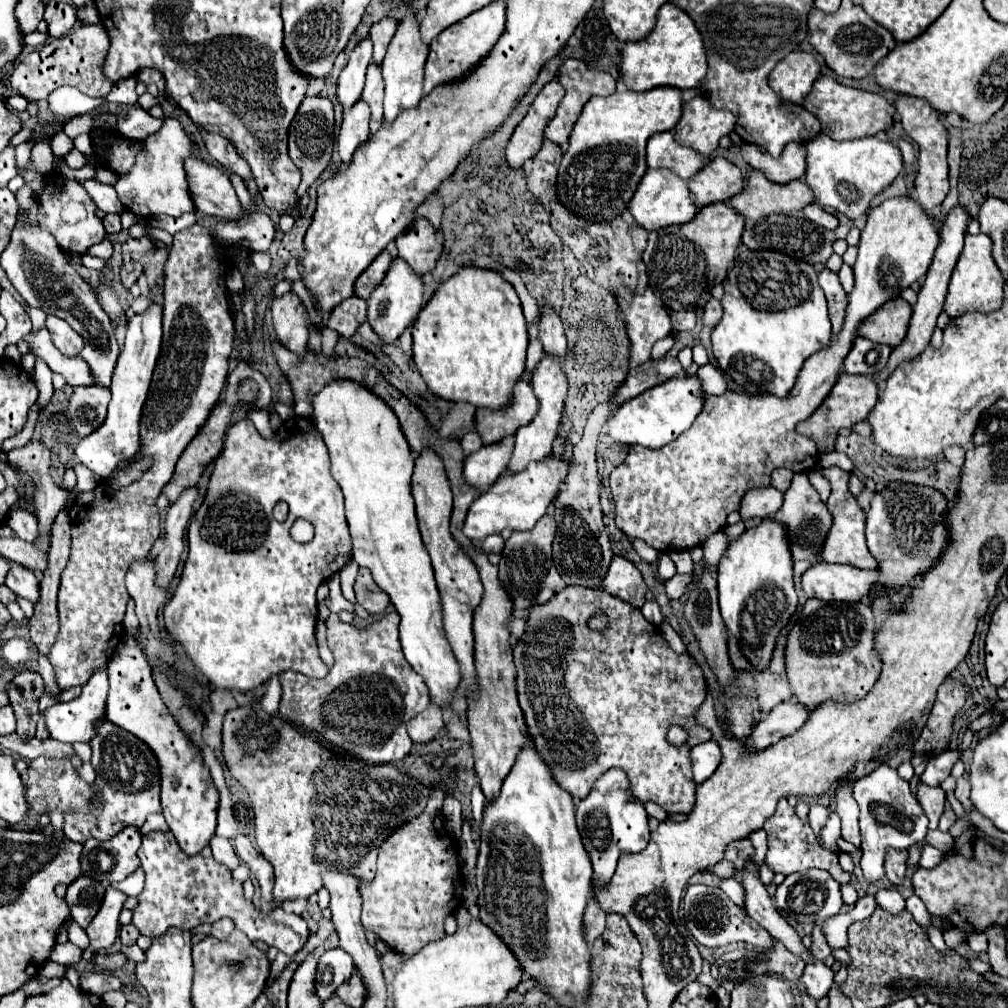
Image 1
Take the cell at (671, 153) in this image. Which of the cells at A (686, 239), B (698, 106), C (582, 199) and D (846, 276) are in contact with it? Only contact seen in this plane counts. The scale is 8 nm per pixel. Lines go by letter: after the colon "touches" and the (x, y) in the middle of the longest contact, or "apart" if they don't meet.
A: apart
B: touches (688, 147)
C: touches (648, 139)
D: apart

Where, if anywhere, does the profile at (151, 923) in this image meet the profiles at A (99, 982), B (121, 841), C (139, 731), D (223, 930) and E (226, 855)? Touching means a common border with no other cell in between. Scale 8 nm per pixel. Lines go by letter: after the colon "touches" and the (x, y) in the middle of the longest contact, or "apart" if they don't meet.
A: apart
B: touches (137, 851)
C: touches (180, 845)
D: touches (225, 918)
E: touches (217, 860)

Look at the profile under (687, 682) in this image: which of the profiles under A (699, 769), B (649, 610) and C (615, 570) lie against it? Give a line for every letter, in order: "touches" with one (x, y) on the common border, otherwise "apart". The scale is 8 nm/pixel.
A: touches (690, 759)
B: touches (646, 619)
C: touches (620, 598)

